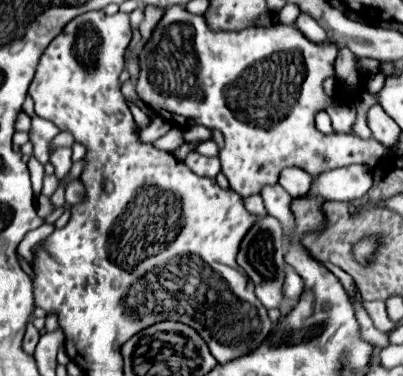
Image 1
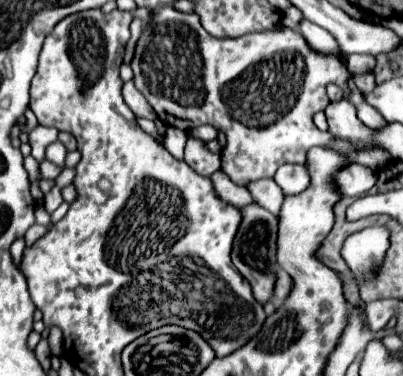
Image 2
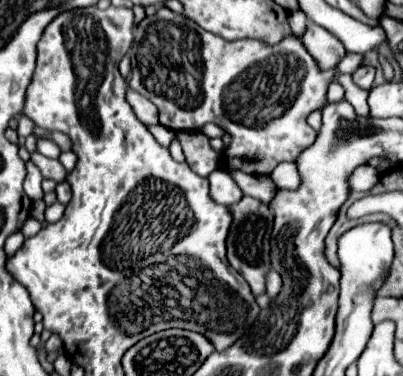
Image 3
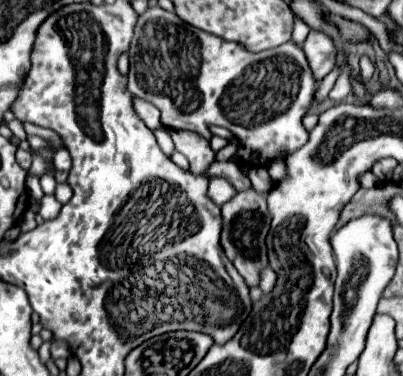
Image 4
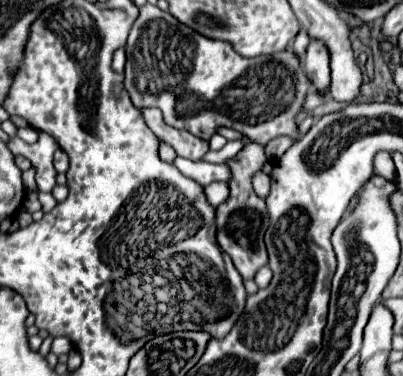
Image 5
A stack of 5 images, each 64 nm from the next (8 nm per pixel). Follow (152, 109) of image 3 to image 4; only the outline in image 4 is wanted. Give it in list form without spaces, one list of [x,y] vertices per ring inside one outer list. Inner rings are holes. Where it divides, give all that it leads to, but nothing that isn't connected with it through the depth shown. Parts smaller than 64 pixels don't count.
[[[134,98],[132,100],[132,104],[134,104],[134,110],[136,110],[136,114],[144,120],[144,124],[148,126],[148,128],[160,128],[162,124],[160,124],[160,110],[154,106],[154,104],[148,104],[146,100],[140,100],[140,98]]]

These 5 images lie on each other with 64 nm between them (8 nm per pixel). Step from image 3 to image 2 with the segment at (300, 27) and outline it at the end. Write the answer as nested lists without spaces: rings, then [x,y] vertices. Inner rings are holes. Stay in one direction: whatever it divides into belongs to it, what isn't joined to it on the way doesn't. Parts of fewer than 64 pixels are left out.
[[[290,6],[290,8],[286,8],[282,12],[282,24],[288,26],[288,28],[292,28],[292,30],[298,28],[300,20],[302,20],[302,12],[298,8],[294,8],[294,6]]]

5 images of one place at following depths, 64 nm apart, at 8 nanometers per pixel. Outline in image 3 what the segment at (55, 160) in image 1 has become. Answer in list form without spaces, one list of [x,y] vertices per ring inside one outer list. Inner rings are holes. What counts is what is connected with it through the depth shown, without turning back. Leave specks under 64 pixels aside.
[[[40,140],[38,142],[38,152],[48,156],[48,158],[56,158],[58,160],[58,154],[62,152],[60,146],[54,142],[54,140]]]

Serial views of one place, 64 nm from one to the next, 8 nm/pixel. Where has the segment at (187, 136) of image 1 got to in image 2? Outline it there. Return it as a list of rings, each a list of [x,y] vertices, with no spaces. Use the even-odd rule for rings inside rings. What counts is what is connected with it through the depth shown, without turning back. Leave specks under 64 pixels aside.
[[[200,126],[200,128],[192,128],[188,132],[188,136],[196,136],[196,140],[204,140],[204,142],[210,142],[218,136],[218,130],[212,128],[212,126]]]

